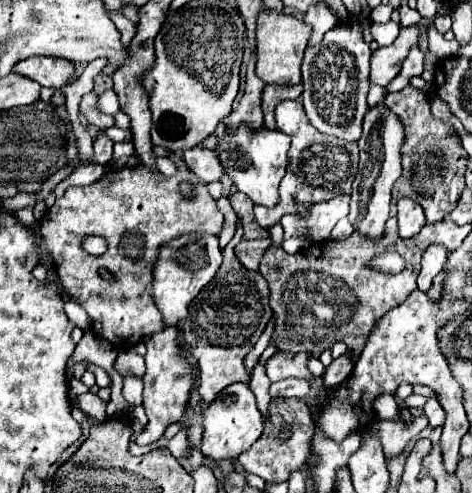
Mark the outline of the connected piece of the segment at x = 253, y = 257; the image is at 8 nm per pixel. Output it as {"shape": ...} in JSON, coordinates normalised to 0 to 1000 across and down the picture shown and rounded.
{"shape":[[[574,483],[515,487],[515,491],[498,503],[498,515],[502,515],[502,523],[511,527],[511,535],[515,535],[523,548],[544,552],[549,527],[553,527],[553,519],[561,515],[561,507],[566,507],[570,499],[574,499]]]}

